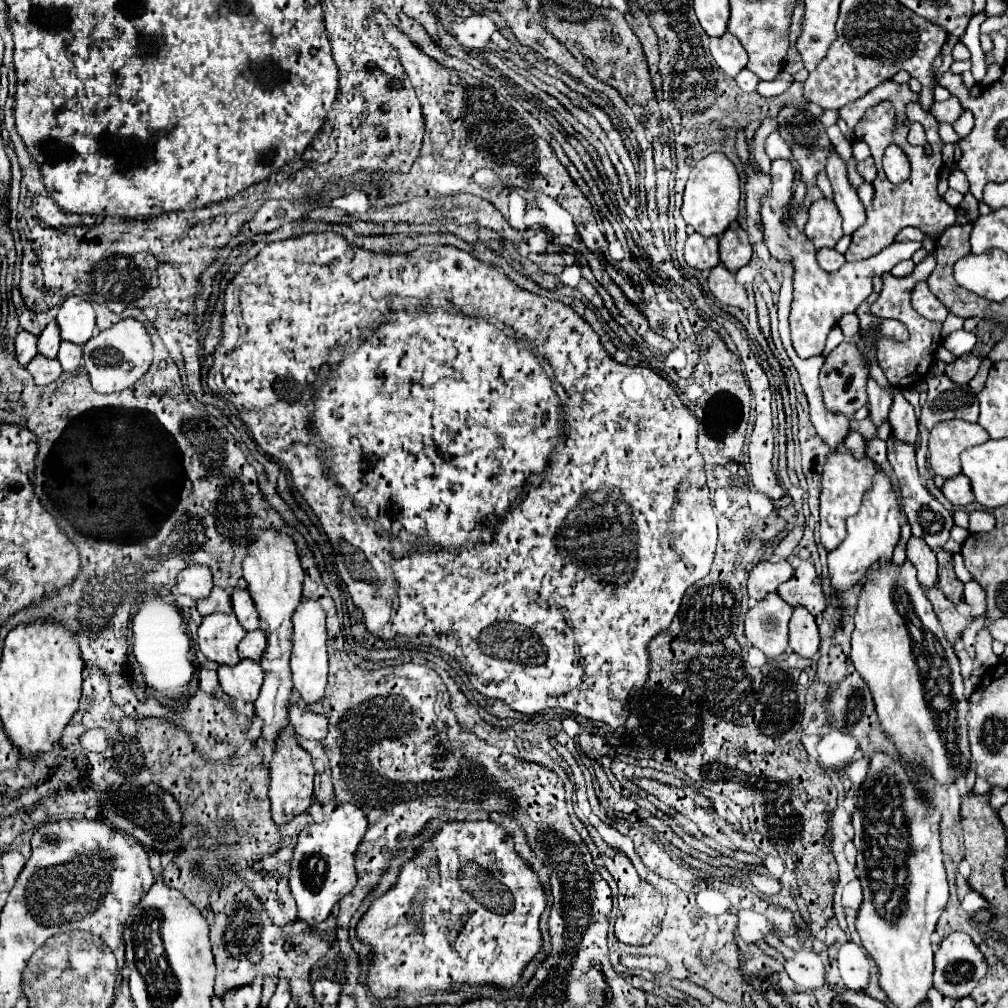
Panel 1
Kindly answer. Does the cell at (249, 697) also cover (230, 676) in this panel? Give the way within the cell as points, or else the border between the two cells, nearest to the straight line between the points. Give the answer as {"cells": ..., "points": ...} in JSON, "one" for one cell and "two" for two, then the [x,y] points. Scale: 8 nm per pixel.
{"cells":"one","points":[[242,683]]}

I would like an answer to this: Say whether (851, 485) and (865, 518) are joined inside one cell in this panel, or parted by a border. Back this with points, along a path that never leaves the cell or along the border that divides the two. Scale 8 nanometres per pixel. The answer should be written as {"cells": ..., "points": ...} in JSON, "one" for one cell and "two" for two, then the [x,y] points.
{"cells":"two","points":[[829,552],[837,549],[838,545],[844,541],[847,535],[846,519],[858,513],[864,495],[872,488],[873,478],[875,478],[878,471]]}

